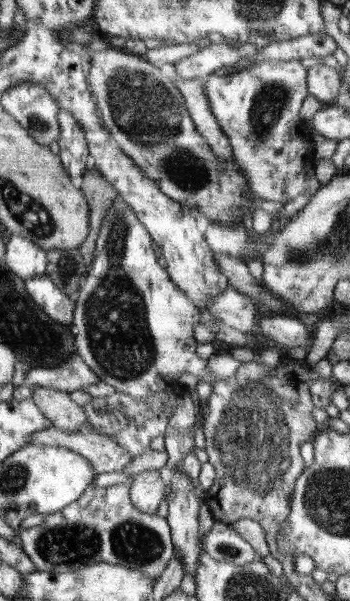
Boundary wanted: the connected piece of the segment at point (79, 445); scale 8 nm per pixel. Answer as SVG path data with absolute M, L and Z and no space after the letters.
M87 421L79 430L74 432L62 431L54 426L50 429L36 431L32 435L32 444L52 445L62 447L78 453L86 458L97 474L122 473L130 461L135 457L130 456L128 450L110 438L98 434Z

